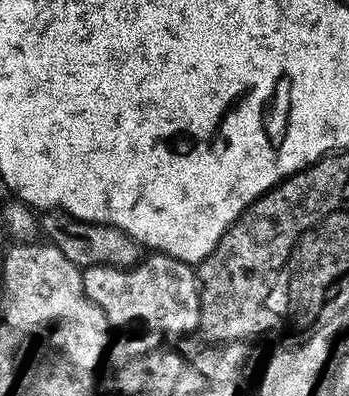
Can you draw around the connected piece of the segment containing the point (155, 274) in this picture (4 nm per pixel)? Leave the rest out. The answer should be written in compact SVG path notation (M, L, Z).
M150 254L131 268L92 266L82 269L82 281L88 298L100 306L111 329L122 335L123 346L134 358L159 351L165 340L178 340L198 328L198 273L176 258Z

